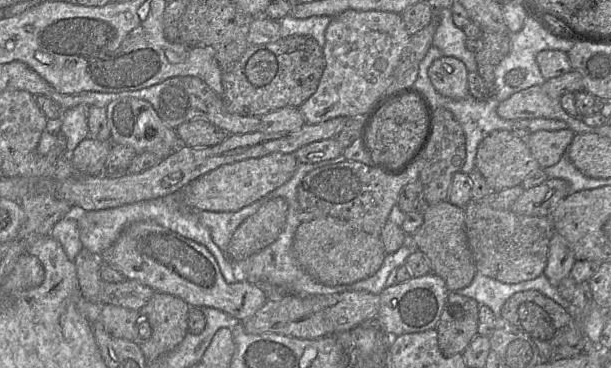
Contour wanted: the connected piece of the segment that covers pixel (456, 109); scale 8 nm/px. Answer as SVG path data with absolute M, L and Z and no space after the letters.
M501 74L494 80L494 92L485 100L475 99L468 95L462 99L451 99L442 106L449 110L460 123L465 134L466 158L461 172L469 174L475 168L475 157L478 145L495 130L512 131L514 120L503 119L497 114L497 107L501 103L496 95L502 90L516 88L509 84L510 77Z

